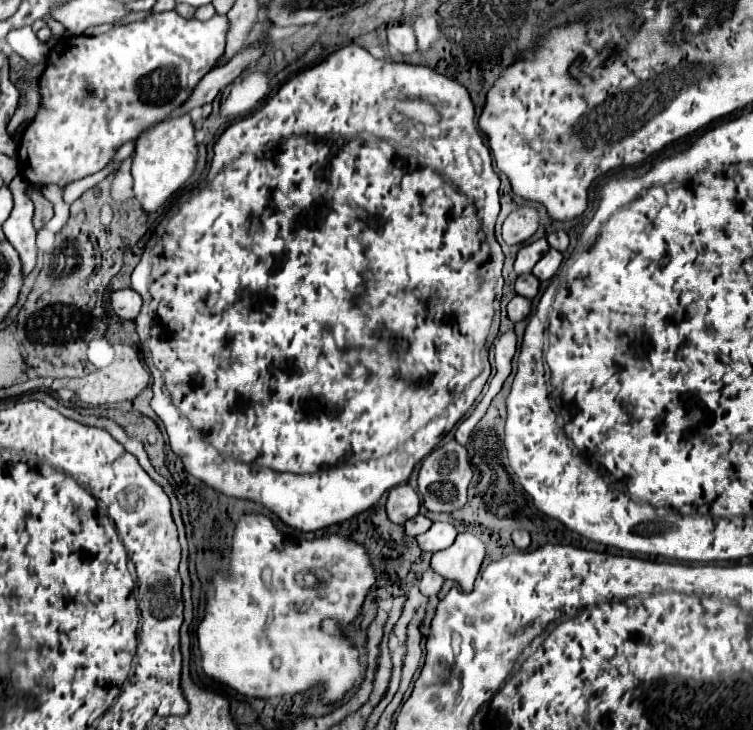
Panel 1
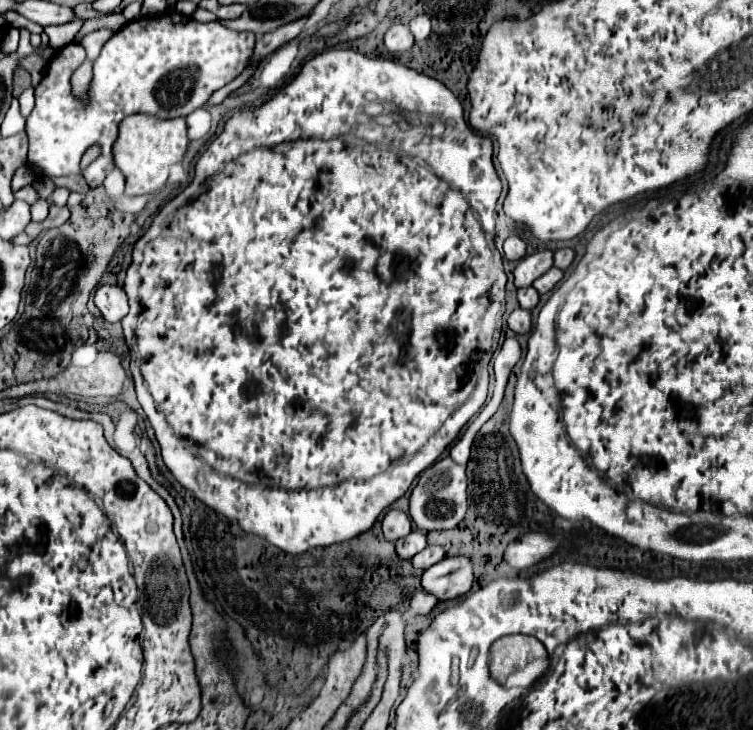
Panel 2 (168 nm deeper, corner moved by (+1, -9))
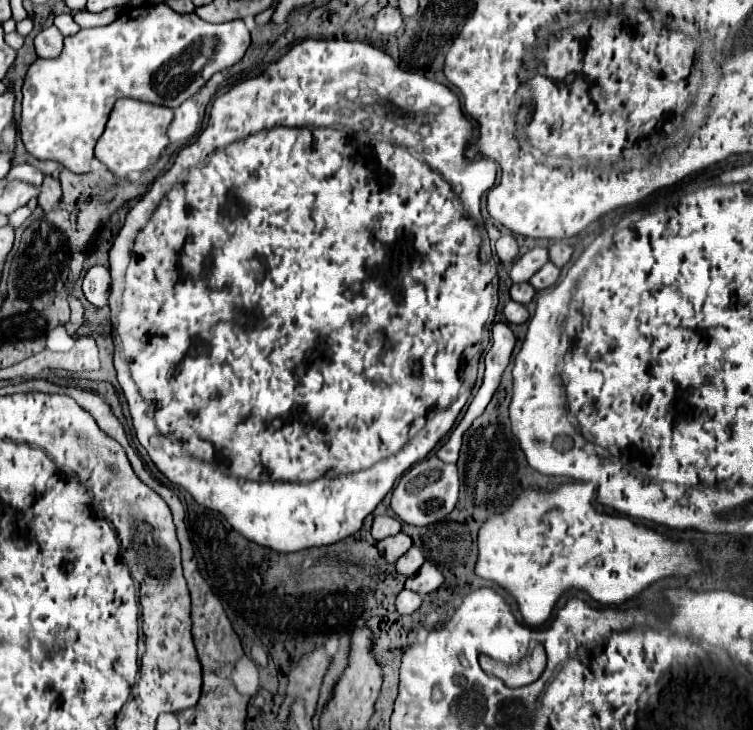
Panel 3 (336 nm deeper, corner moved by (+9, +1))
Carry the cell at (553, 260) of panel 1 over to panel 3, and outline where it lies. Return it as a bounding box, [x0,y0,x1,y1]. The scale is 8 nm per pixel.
[529,261,561,291]

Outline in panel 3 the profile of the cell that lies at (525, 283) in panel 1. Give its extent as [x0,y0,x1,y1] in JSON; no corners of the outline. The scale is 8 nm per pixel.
[511,283,537,305]

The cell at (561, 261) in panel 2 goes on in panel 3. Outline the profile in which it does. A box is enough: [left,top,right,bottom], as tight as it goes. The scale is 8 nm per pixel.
[549,241,573,267]

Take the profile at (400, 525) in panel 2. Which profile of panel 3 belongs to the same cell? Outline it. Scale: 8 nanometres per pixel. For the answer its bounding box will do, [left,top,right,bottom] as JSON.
[371,515,401,541]

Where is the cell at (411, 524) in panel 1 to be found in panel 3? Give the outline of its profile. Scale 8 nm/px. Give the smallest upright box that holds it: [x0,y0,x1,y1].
[377,533,411,563]

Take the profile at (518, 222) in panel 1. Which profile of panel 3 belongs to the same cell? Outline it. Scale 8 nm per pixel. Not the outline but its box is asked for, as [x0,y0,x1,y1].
[495,233,519,263]

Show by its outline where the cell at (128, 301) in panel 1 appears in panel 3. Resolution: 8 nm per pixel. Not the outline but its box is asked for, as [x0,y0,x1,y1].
[83,265,111,307]

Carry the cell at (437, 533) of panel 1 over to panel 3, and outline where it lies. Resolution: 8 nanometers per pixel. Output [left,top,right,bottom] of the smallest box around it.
[395,547,425,577]

